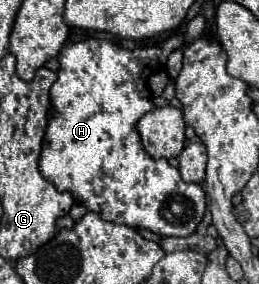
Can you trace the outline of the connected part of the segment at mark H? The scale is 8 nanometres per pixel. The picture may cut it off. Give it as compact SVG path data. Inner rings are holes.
M171 35L159 47L151 45L133 51L97 37L79 43L67 41L59 53L59 79L51 87L51 103L55 107L55 113L49 119L39 161L39 169L45 179L49 179L59 191L73 193L77 201L81 201L89 211L97 213L105 221L129 227L143 227L161 237L191 235L205 213L205 193L201 185L185 183L179 169L171 167L167 159L151 159L143 151L139 135L135 131L135 123L155 107L153 97L147 89L147 77L153 73L149 61L169 57L169 53L179 49L181 45L185 45L183 35Z

